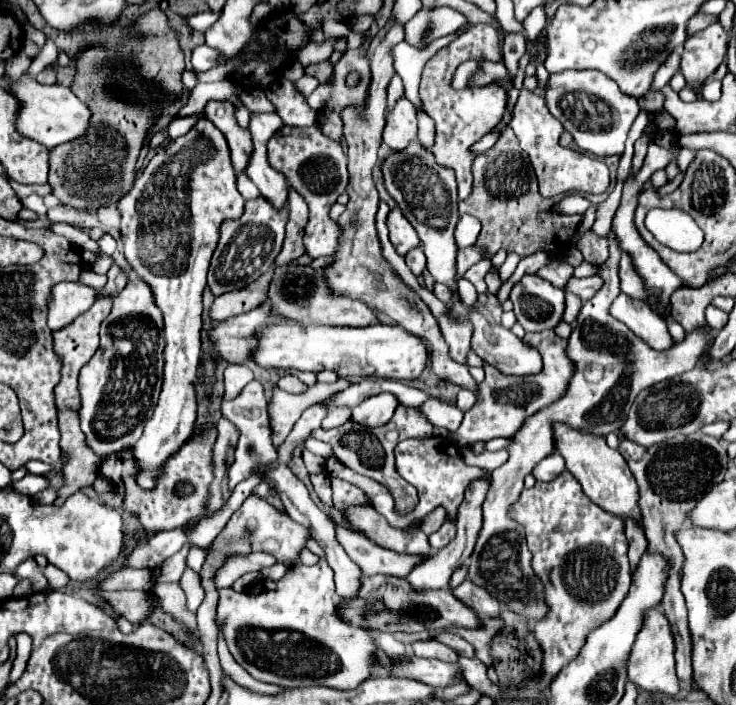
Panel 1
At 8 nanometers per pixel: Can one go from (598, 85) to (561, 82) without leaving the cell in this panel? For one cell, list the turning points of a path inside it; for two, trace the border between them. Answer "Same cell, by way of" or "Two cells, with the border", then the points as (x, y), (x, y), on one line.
Same cell, by way of (579, 85)

